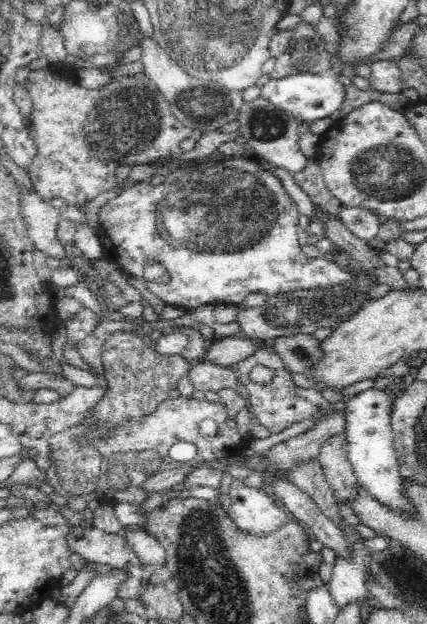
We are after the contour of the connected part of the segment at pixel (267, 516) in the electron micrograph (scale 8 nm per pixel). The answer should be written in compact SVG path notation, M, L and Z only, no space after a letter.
M234 479L229 486L228 494L231 499L230 517L234 519L235 525L243 530L270 532L275 530L276 527L283 526L283 523L290 521L291 514L266 489L247 486L241 479Z

